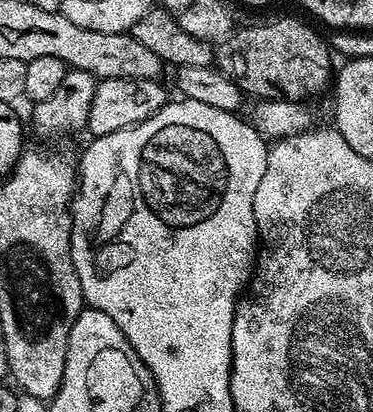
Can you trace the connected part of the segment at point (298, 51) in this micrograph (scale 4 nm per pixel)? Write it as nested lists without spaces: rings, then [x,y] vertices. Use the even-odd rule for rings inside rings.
[[[290,18],[235,29],[229,38],[217,43],[216,68],[234,81],[243,95],[251,94],[254,100],[284,98],[288,102],[302,102],[325,90],[327,93],[332,82],[330,50],[325,40],[308,23],[293,22]]]

